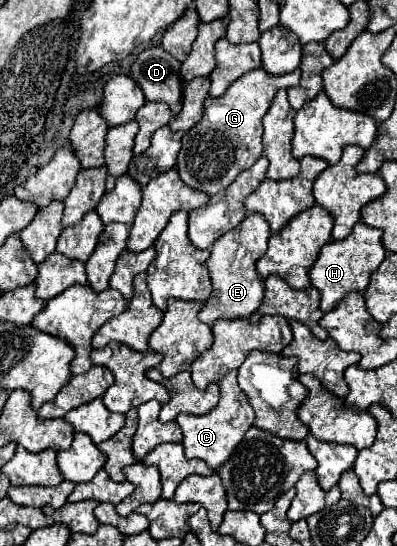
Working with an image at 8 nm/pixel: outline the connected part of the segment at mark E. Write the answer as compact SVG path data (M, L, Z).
M247 214L245 220L223 234L213 246L211 246L211 256L205 262L211 274L211 284L213 292L205 306L199 310L197 318L205 324L213 324L217 318L247 318L251 312L257 310L263 298L263 278L255 270L255 262L265 254L267 242L269 242L269 224L261 214Z

